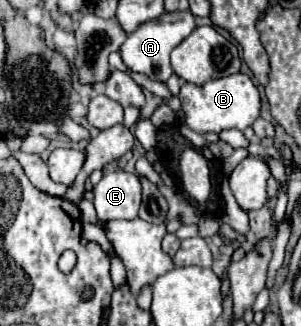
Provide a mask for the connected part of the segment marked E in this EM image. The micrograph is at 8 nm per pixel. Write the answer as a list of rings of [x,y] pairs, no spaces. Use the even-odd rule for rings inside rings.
[[[111,171],[93,189],[95,209],[101,221],[135,219],[141,203],[141,181],[135,173]]]

